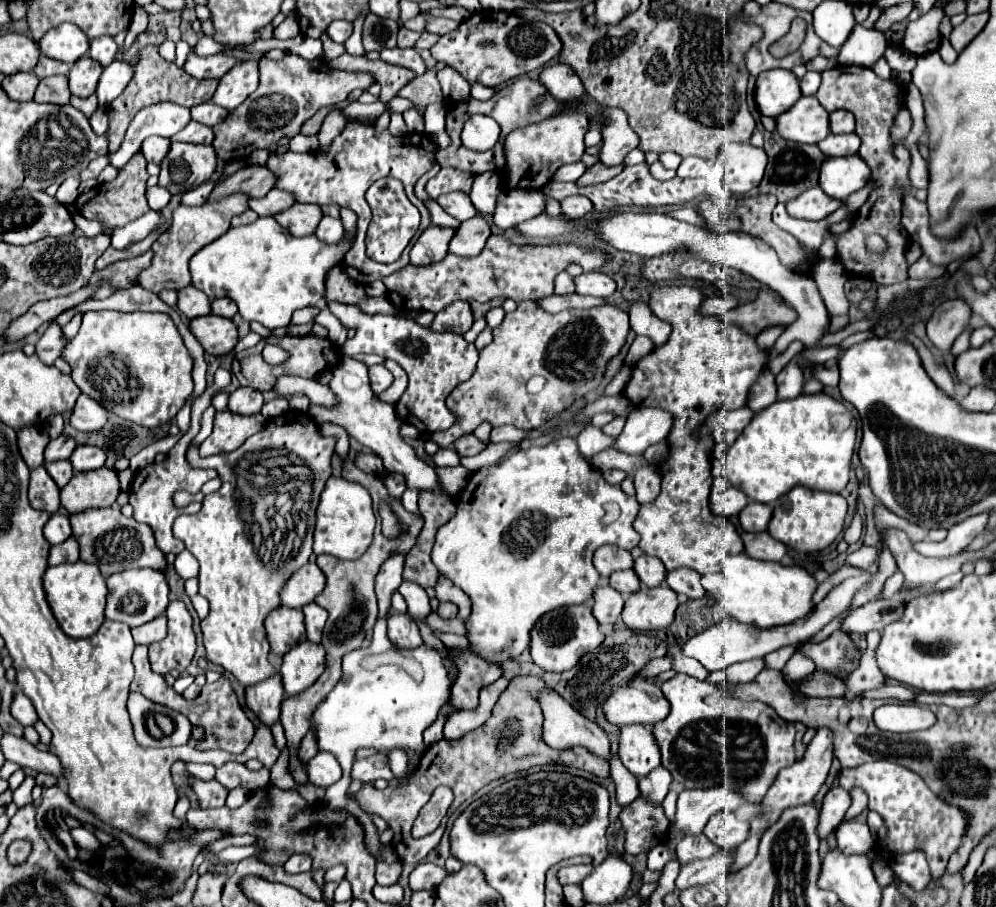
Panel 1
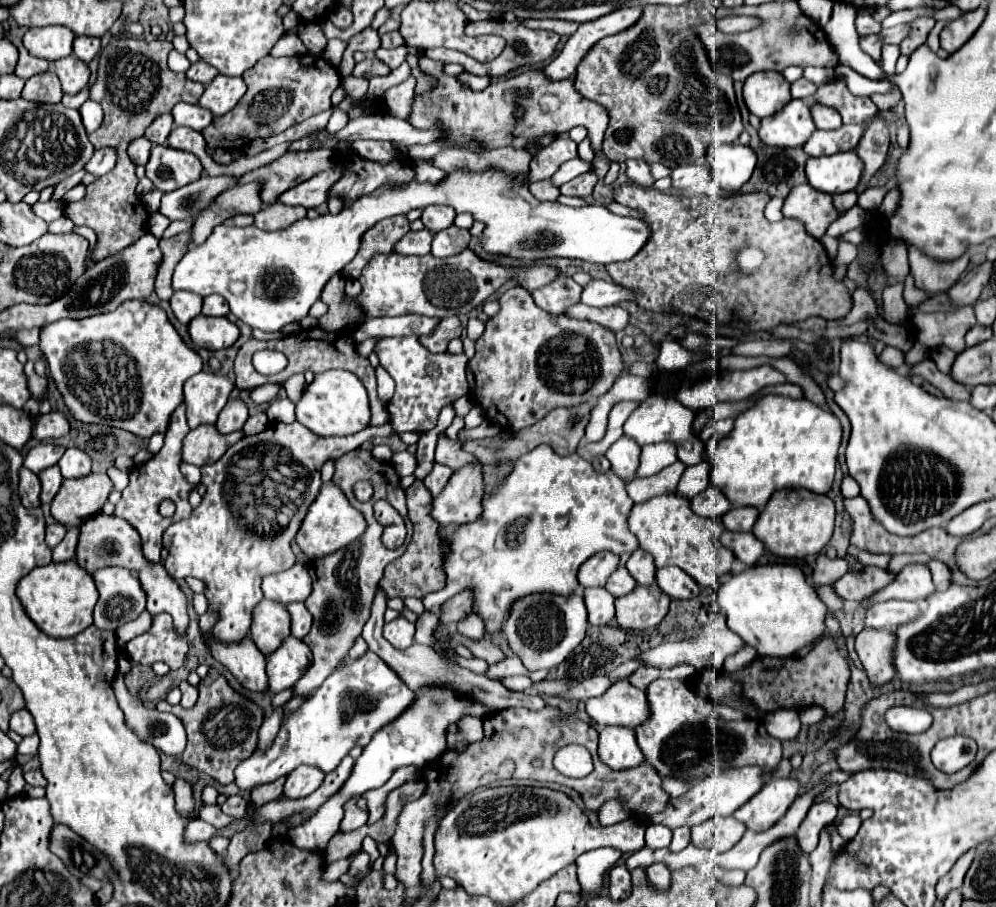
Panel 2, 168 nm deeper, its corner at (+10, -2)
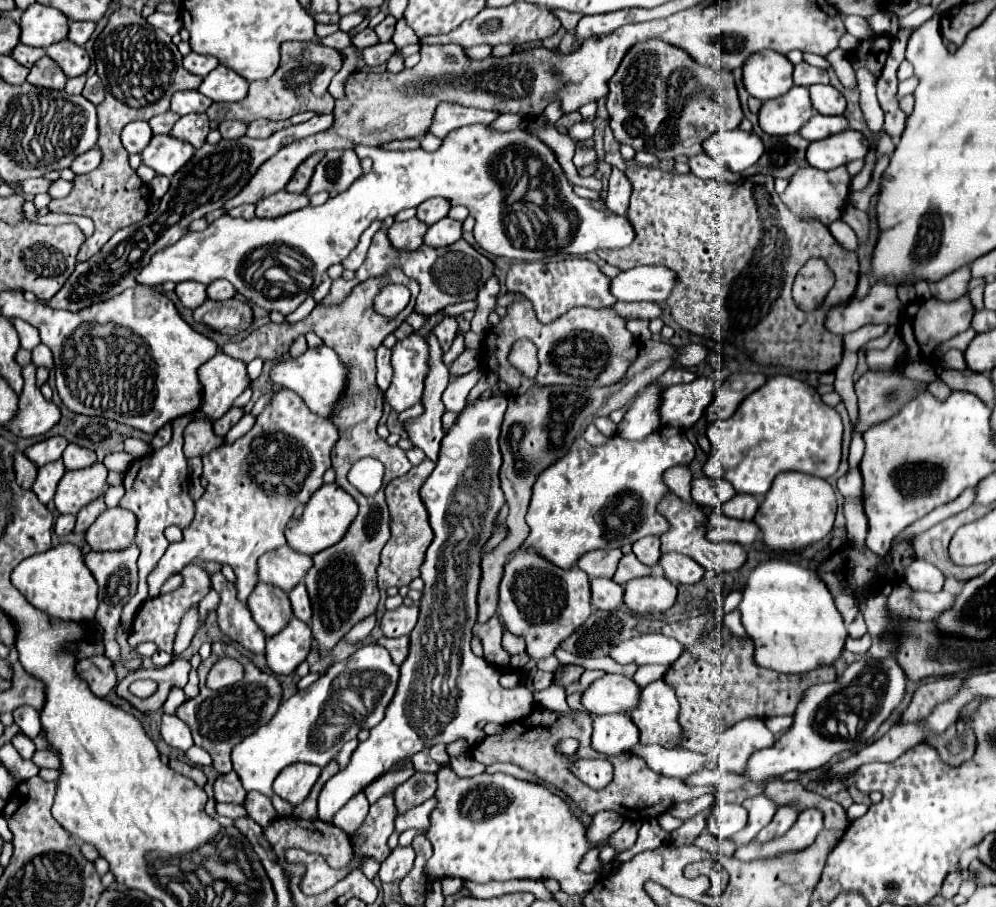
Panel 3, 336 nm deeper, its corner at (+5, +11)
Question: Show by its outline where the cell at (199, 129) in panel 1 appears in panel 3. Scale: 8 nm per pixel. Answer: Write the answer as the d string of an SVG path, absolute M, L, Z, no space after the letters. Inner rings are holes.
M187 114L177 120L177 124L171 130L171 136L189 142L195 148L201 148L205 144L209 130L211 128L209 128L209 120L205 114Z

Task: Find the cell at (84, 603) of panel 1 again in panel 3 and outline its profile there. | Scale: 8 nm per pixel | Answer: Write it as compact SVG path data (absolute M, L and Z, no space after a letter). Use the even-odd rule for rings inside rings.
M61 544L43 554L29 556L11 574L13 586L33 604L37 610L73 622L91 622L97 610L97 580L85 566L83 552L75 544Z

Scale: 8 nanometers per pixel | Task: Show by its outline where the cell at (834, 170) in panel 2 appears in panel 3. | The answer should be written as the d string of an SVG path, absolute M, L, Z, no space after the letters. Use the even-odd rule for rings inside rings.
M857 130L839 132L827 140L811 142L807 148L807 162L819 170L833 170L851 160L865 158L869 152L867 138Z

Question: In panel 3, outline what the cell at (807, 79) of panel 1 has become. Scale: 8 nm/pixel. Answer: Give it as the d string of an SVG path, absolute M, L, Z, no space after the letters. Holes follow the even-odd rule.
M801 62L795 66L793 80L797 86L813 86L813 84L829 84L829 76L825 70L809 66L807 62Z

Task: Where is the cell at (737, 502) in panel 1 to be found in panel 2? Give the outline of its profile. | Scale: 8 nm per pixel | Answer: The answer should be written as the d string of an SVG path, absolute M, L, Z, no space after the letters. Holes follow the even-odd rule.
M710 485L704 493L698 493L692 501L690 501L690 509L700 515L700 517L708 517L708 519L718 519L724 513L728 513L732 509L732 503L726 499L726 495Z

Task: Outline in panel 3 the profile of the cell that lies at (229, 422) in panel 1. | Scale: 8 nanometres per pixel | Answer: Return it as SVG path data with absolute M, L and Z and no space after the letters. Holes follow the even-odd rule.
M193 420L185 428L185 456L205 456L213 450L217 450L225 442L223 436L217 436L213 432L211 420Z

